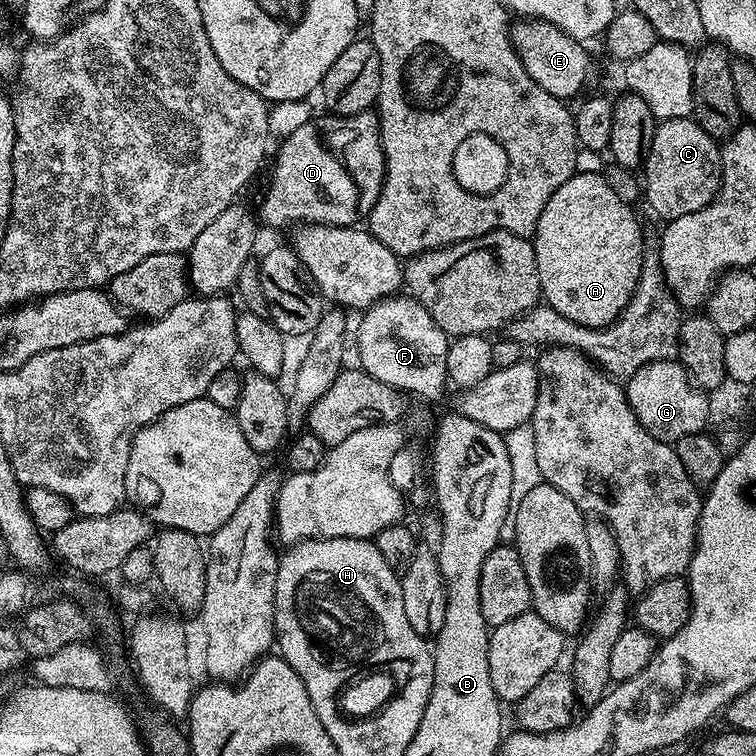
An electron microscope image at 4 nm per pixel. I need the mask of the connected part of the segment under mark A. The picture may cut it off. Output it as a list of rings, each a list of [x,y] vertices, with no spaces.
[[[576,172],[550,194],[550,202],[546,202],[546,210],[542,210],[538,218],[532,240],[542,300],[547,307],[587,328],[606,328],[619,318],[636,292],[646,247],[640,224],[632,211],[633,205],[622,202],[605,177],[594,172]]]

